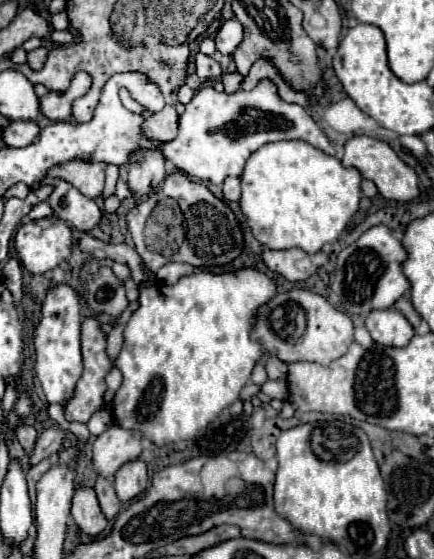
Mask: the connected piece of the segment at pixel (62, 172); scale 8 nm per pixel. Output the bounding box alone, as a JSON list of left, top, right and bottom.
[46,159,106,199]

